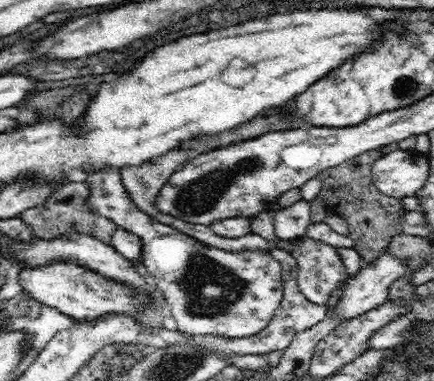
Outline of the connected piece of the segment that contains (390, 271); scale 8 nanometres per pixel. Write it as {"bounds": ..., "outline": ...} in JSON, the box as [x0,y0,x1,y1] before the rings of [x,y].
{"bounds":[335,251,405,322],"outline":[[[382,251],[376,261],[363,264],[356,275],[348,277],[335,313],[341,315],[341,322],[344,322],[373,310],[388,300],[389,286],[403,276],[405,261]]]}

